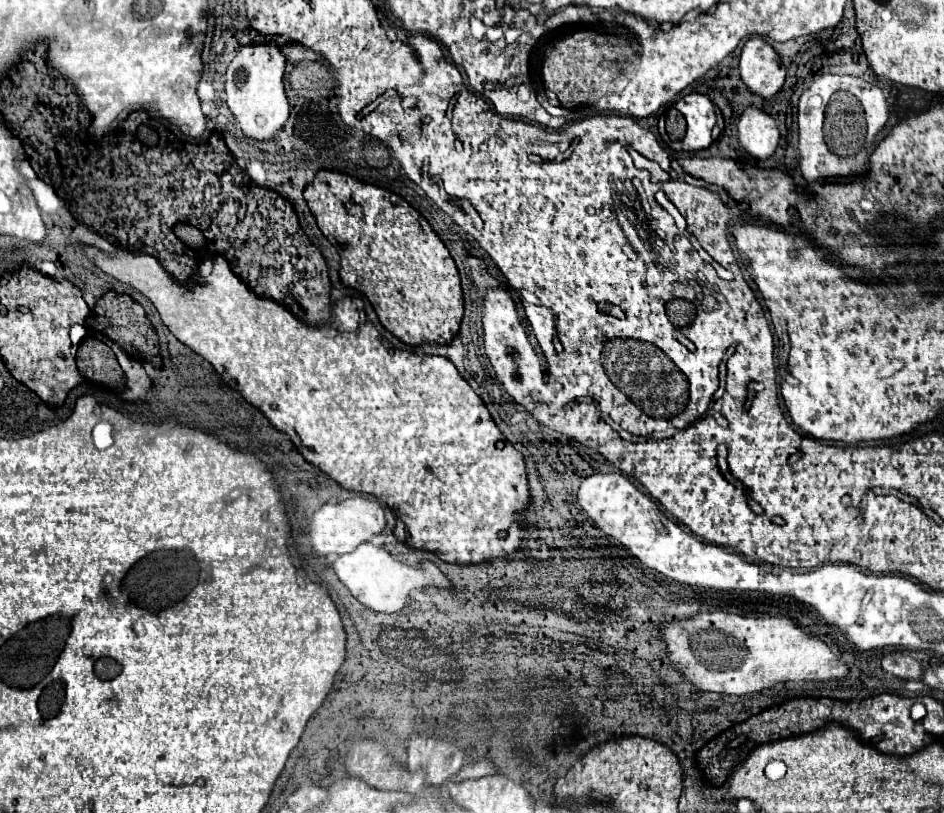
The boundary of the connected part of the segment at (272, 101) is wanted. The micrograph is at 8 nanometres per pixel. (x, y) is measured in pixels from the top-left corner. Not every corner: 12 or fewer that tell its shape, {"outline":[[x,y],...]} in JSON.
{"outline":[[276,44],[242,46],[226,102],[246,136],[286,124],[286,58]]}

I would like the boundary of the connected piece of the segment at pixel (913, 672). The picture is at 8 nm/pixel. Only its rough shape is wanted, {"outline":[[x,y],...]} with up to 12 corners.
{"outline":[[902,652],[886,654],[882,668],[900,680],[920,680],[918,660]]}

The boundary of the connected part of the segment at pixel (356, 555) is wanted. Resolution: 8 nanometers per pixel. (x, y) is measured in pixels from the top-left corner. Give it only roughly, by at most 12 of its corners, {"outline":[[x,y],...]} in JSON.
{"outline":[[370,542],[332,564],[356,600],[400,612],[410,594],[450,588],[434,562],[418,568]]}

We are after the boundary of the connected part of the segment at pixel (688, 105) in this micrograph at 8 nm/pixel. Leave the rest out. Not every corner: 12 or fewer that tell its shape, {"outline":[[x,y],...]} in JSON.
{"outline":[[692,92],[674,102],[686,134],[666,140],[674,150],[708,148],[724,130],[720,108]]}

